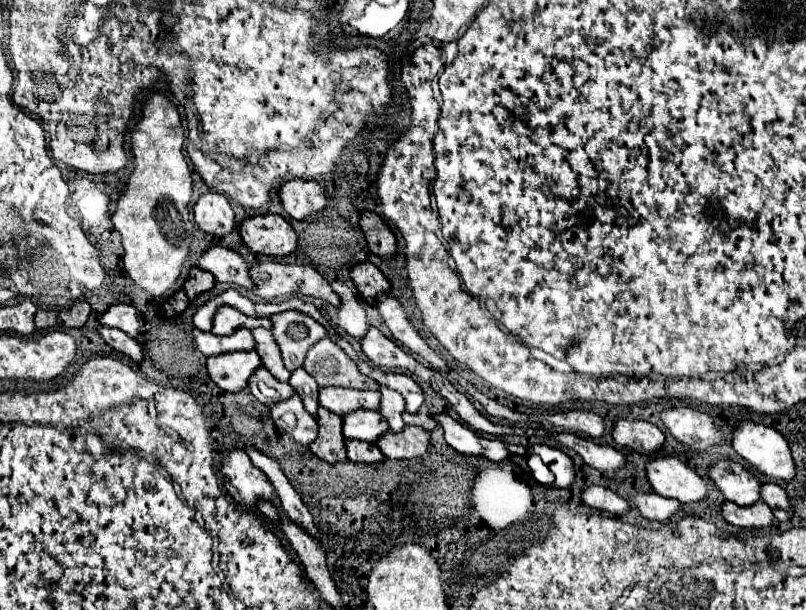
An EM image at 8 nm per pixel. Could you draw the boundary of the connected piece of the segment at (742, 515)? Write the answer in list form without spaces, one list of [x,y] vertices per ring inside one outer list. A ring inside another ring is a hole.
[[[725,501],[723,517],[725,517],[727,523],[737,525],[737,527],[763,529],[763,527],[769,527],[769,525],[775,523],[775,515],[771,513],[771,507],[765,501],[755,503],[751,507],[739,507],[733,501]]]

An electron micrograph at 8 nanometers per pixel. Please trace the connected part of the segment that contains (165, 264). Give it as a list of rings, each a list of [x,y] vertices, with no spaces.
[[[151,95],[143,105],[143,121],[131,131],[135,171],[113,213],[113,225],[121,233],[125,249],[125,271],[153,297],[165,295],[175,285],[193,239],[193,223],[189,219],[193,179],[183,157],[183,133],[175,133],[179,127],[181,117],[175,105],[161,95]]]

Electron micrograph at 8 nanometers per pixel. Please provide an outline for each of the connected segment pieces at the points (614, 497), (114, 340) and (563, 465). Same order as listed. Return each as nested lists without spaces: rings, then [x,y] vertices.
[[[591,485],[591,487],[585,489],[581,499],[583,499],[585,505],[591,505],[595,509],[601,509],[601,511],[607,511],[607,513],[613,513],[613,515],[623,515],[623,513],[629,511],[629,503],[623,497],[619,497],[617,493],[613,493],[611,489],[605,489],[605,487]]]
[[[99,327],[101,337],[105,339],[107,345],[111,345],[113,349],[117,349],[123,355],[129,355],[133,361],[143,361],[143,349],[141,345],[131,339],[129,335],[125,335],[121,329],[109,329],[109,327]]]
[[[557,451],[557,459],[553,463],[549,463],[551,473],[555,475],[555,483],[553,487],[569,487],[575,481],[575,467],[569,455],[565,455],[563,451]]]

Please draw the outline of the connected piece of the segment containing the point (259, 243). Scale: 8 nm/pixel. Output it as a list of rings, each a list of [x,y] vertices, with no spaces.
[[[255,215],[241,223],[241,239],[253,253],[285,257],[295,253],[297,235],[281,215]]]

